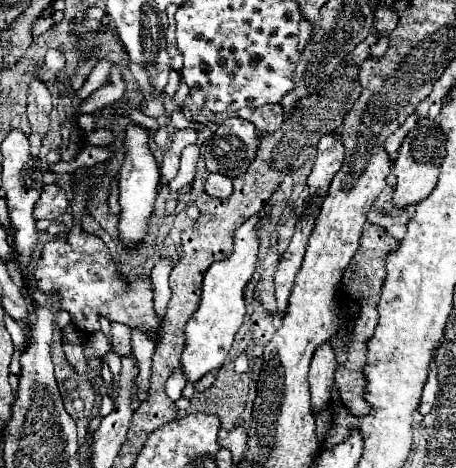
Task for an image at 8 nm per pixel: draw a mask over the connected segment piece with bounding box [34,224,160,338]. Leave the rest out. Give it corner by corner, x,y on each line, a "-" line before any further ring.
74,224
68,236
44,244
34,278
42,292
60,294
60,308
70,312
72,322
78,326
78,330
82,330
82,334
96,332
100,326
98,316
106,316
108,320
122,322
132,328
146,328
150,334
154,334
154,338
158,338
160,322
154,318
150,280
122,284
116,276
116,266
106,244
98,236
84,232
78,224

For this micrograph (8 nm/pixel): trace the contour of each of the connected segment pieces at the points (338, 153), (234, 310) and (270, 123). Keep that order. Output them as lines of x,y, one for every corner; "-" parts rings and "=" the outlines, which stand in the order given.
322,136
322,140
318,142
318,154
316,154
316,162
314,168
308,176
308,186
310,186
310,196
326,194
332,176
340,170
344,160
344,146
340,140
336,140
334,136
=
260,214
256,218
250,218
248,222
244,222
244,226
240,226
234,232
234,252
226,260
214,262
204,274
201,300
198,309
186,324
186,330
184,330
186,346
180,354
182,372
188,382
196,382
204,374
218,370
224,364
228,350
232,346
234,334
242,326
244,312
246,312
242,290
254,274
256,256
258,256
258,236
254,234
254,230
256,230
254,226
258,224
258,218
260,218
=
264,104
260,108
240,108
238,116
254,122
256,130
264,136
272,130
278,130
284,122
282,116
282,106
280,104

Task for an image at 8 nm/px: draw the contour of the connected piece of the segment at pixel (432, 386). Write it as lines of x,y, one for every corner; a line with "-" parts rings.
430,370
426,382
424,382
424,390
422,390
422,400
420,400
420,414
428,414
434,406
436,400
436,392
438,392
438,374
434,370

